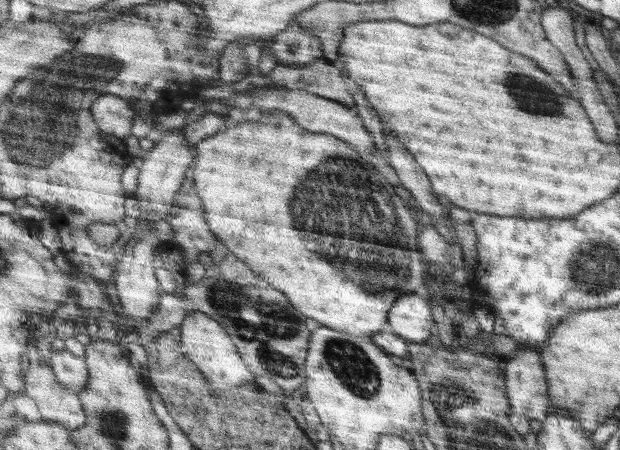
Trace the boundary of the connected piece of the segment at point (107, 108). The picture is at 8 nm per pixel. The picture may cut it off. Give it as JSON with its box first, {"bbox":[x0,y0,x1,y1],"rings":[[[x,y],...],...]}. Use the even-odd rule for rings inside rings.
{"bbox":[93,94,137,139],"rings":[[[116,94],[100,96],[95,101],[93,113],[100,127],[121,139],[132,135],[137,110],[130,107],[128,97]]]}

